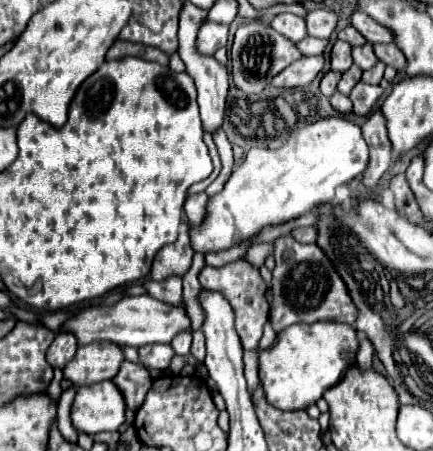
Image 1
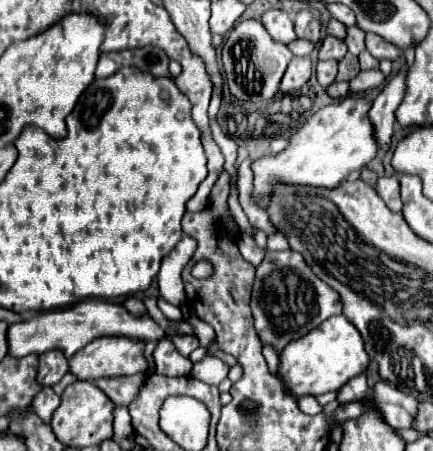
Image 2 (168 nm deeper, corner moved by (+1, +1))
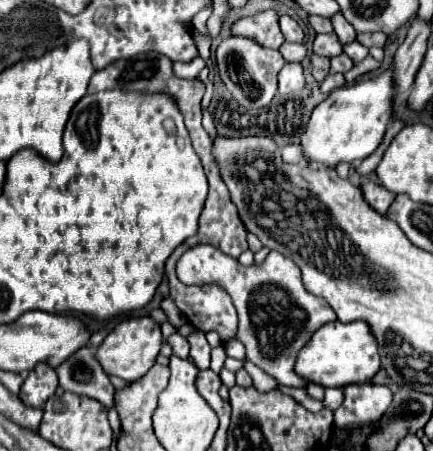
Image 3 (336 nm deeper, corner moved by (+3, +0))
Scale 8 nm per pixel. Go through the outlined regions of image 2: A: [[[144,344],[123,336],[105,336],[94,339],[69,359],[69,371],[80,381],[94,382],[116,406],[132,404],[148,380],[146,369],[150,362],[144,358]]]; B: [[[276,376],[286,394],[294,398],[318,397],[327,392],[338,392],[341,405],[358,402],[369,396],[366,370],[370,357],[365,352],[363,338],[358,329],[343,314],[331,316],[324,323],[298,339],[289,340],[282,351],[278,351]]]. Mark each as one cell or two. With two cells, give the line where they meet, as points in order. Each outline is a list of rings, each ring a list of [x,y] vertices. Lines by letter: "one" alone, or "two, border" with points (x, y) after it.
A: two, border (145, 371), (139, 371), (130, 375), (96, 378), (93, 381)
B: two, border (365, 372), (362, 371), (353, 376), (338, 392)

